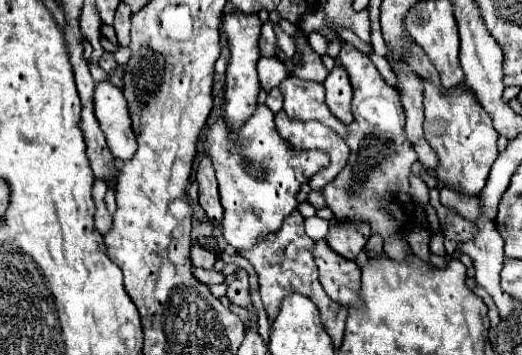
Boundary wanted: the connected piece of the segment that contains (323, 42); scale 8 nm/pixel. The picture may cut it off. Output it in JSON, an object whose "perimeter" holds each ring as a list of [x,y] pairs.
{"perimeter":[[[313,31],[313,33],[309,33],[309,45],[313,47],[313,51],[317,53],[317,55],[327,55],[327,47],[329,47],[329,39],[323,35],[323,33],[319,33],[319,31]]]}

